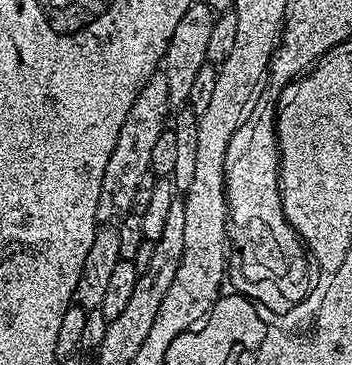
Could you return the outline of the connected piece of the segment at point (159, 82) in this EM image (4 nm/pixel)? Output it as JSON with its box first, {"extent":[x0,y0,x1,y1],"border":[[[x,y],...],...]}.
{"extent":[97,73,171,221],"border":[[[158,73],[147,81],[139,97],[135,97],[135,105],[131,105],[131,113],[127,113],[127,121],[123,121],[123,129],[119,129],[119,141],[115,141],[115,149],[111,153],[111,158],[107,160],[107,169],[103,169],[103,185],[99,189],[97,202],[98,220],[113,221],[113,218],[116,220],[118,217],[130,214],[138,182],[143,173],[150,171],[151,148],[154,147],[159,133],[167,130],[169,110],[171,104],[167,77],[163,73]]]}

